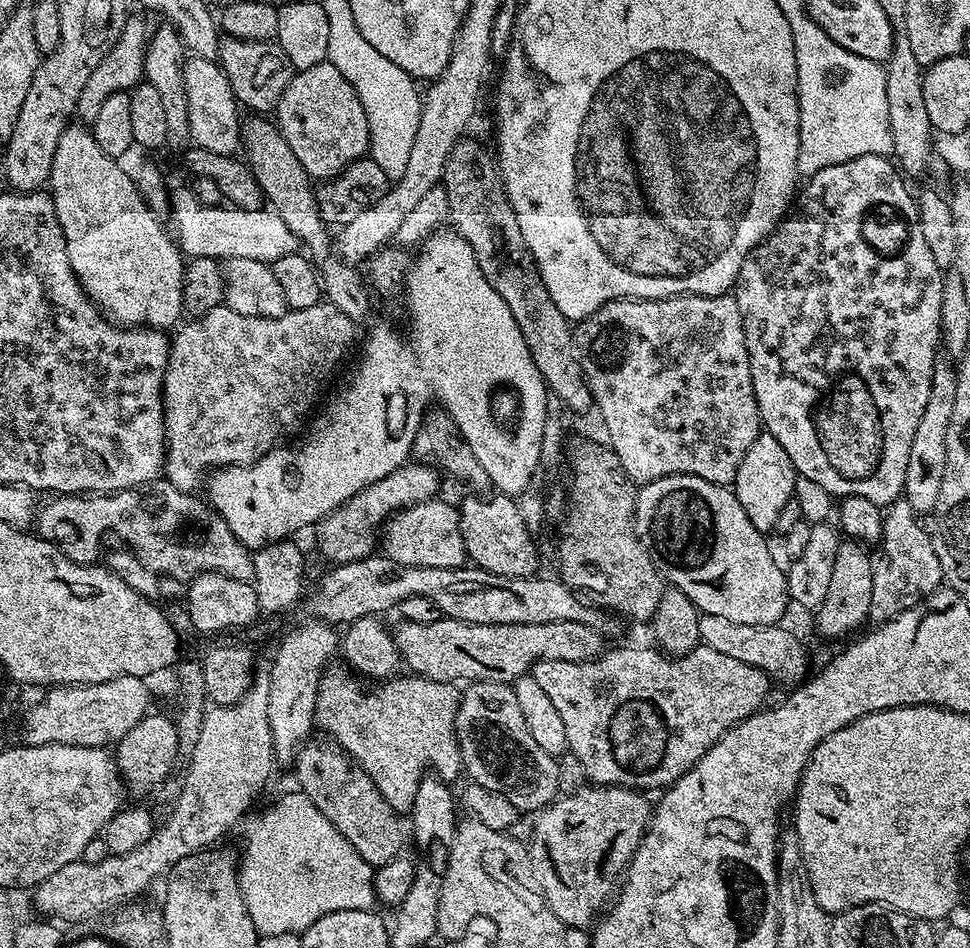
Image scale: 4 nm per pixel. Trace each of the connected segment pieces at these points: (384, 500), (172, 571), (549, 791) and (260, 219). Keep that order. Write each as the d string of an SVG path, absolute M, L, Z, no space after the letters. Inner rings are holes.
M405 462L401 468L386 474L378 482L366 486L354 498L338 506L329 516L320 521L316 532L316 544L333 565L361 560L377 551L382 529L389 519L412 504L433 499L440 488L441 473L431 463L412 464Z
M166 478L153 480L147 489L148 496L158 503L164 504L161 512L152 513L146 505L140 501L140 492L129 490L126 492L113 492L111 494L60 494L48 505L39 509L34 521L35 531L50 543L56 544L70 559L79 564L95 564L101 559L102 551L100 547L104 544L104 536L117 536L121 540L121 545L127 546L138 559L143 562L146 568L156 572L161 577L172 577L180 581L191 582L195 576L200 576L204 572L221 572L235 580L252 580L252 557L253 553L238 538L234 538L234 530L226 526L226 522L221 518L219 512L213 512L211 507L203 499L199 500L199 495L178 490L178 486L171 484ZM193 520L200 524L204 531L204 537L197 544L183 544L176 540L176 528L183 524L188 524Z
M477 680L463 689L460 698L460 709L456 711L456 732L460 738L460 758L463 771L473 781L473 785L491 792L502 794L515 806L517 813L539 813L557 799L558 770L557 757L546 754L538 742L534 742L530 730L526 726L526 718L522 718L522 706L518 706L516 689L511 683L500 684L497 680Z
M188 186L171 193L171 218L175 239L188 258L217 262L229 258L254 258L254 262L271 266L278 258L298 251L296 235L275 212L204 204Z

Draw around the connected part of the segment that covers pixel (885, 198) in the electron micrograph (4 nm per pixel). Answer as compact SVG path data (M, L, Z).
M863 156L818 170L818 174L807 177L805 184L808 185L799 189L794 207L776 229L757 248L748 252L734 285L763 431L778 438L782 450L790 454L790 462L799 475L810 478L810 482L818 482L818 486L834 498L857 496L879 506L901 499L906 466L910 463L910 446L914 442L914 434L918 434L918 422L922 422L922 413L930 399L930 378L934 378L934 366L938 363L936 348L938 352L942 344L940 315L944 273L926 246L926 238L918 222L916 200L908 193L903 179L905 177L898 171L897 165L886 156Z

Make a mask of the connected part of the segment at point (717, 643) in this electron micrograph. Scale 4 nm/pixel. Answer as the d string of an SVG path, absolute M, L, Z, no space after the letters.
M718 614L701 615L700 644L710 650L727 654L729 658L738 658L738 662L746 662L746 666L762 670L773 681L800 682L809 675L808 652L804 649L803 642L794 633L787 632L780 624L746 626L730 622L730 618L718 618Z

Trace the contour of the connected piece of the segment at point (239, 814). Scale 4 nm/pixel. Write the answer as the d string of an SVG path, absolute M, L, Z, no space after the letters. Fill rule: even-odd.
M260 670L241 700L209 707L202 722L198 746L186 763L188 773L184 776L176 809L168 816L168 824L161 823L152 837L138 846L138 850L130 850L130 854L110 855L104 861L94 862L78 859L62 866L62 870L50 874L46 882L34 889L37 910L60 922L85 920L143 897L140 895L179 860L211 849L215 840L222 839L243 818L252 799L271 778L272 768L277 767L269 706L270 678L267 671Z

